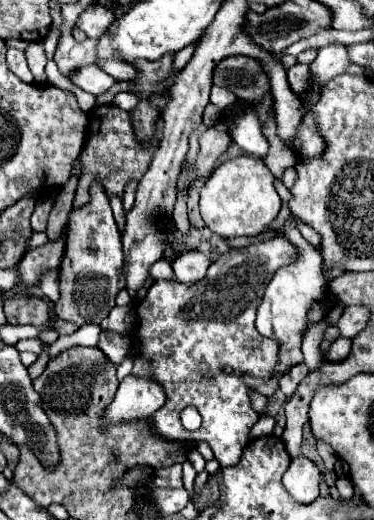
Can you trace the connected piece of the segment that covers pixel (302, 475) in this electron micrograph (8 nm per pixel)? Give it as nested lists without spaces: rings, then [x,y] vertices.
[[[306,456],[292,458],[292,464],[284,472],[282,484],[290,496],[302,504],[310,504],[320,494],[322,470]]]

